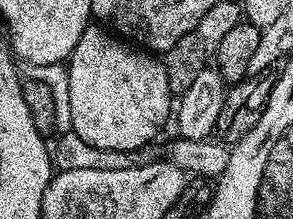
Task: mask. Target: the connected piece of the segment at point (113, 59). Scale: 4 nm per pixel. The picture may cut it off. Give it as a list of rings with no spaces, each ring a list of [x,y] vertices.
[[[86,27],[84,34],[80,34],[80,42],[76,42],[72,50],[68,67],[68,102],[72,106],[70,127],[90,146],[100,150],[136,151],[147,147],[151,143],[149,140],[165,126],[166,119],[169,116],[171,119],[172,93],[168,86],[165,63],[123,42],[105,27]]]

